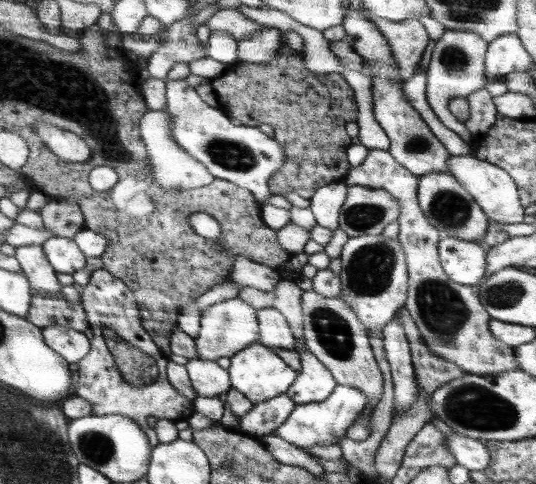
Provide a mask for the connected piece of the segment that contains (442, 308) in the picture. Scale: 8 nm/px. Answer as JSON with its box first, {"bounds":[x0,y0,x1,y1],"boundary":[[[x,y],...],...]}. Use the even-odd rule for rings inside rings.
{"bounds":[344,149,519,374],"boundary":[[[369,149],[358,167],[351,167],[344,181],[348,186],[363,185],[385,189],[398,200],[399,237],[408,267],[408,291],[405,305],[420,331],[422,343],[446,361],[454,362],[466,373],[499,374],[516,370],[519,363],[512,347],[498,341],[489,329],[491,314],[479,298],[478,285],[461,285],[451,281],[439,257],[439,231],[419,207],[419,176],[397,161],[388,150]]]}

